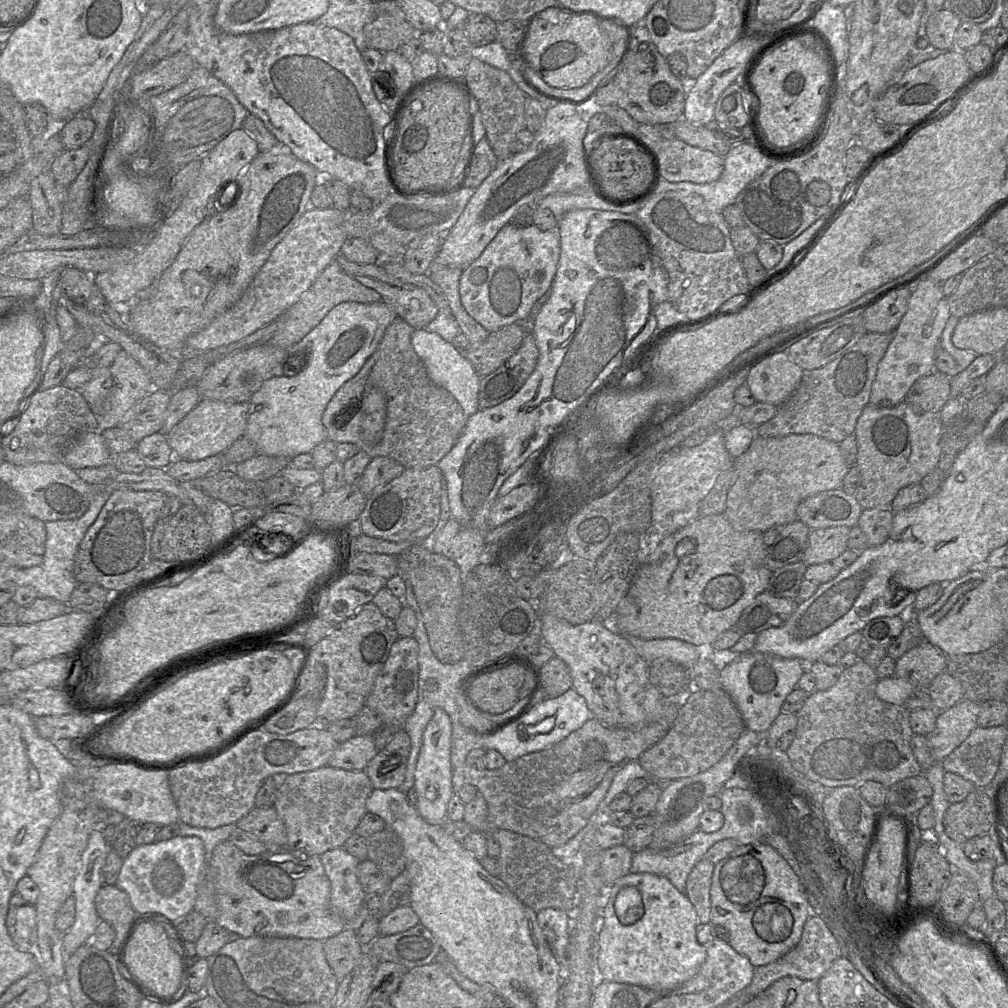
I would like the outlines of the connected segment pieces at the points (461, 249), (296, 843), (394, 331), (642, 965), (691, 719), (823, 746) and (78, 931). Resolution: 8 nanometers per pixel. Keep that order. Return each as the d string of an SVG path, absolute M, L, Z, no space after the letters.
M559 101L556 102L556 104L550 108L548 108L543 125L541 128L534 133L535 137L533 142L530 144L530 146L523 151L520 151L516 154L513 154L507 159L499 161L498 165L494 169L494 171L482 182L482 184L475 189L475 193L473 194L472 198L468 202L466 208L464 209L463 213L459 217L456 224L452 227L452 229L446 233L446 238L440 248L440 251L438 253L438 256L434 260L434 262L438 264L443 264L448 267L455 267L460 268L462 270L465 270L467 267L469 267L484 251L484 249L489 245L489 243L495 238L495 236L498 234L498 232L507 224L511 222L511 220L514 218L514 216L518 213L518 211L526 206L526 205L535 205L540 201L542 198L549 194L553 193L570 193L577 189L589 189L591 188L594 194L601 199L603 199L606 202L609 202L607 199L607 195L605 194L602 185L599 181L598 176L596 175L594 168L592 166L591 162L591 151L593 144L597 137L594 138L594 140L590 144L590 148L585 149L583 145L583 140L585 138L585 135L588 130L588 121L585 120L581 114L577 110L577 105L582 105L579 102L572 102L572 101Z
M324 766L313 771L287 775L278 788L273 806L287 831L285 847L316 856L344 847L367 813L366 800L372 790L365 771Z
M400 317L391 322L376 351L359 372L333 395L322 415L322 424L327 438L335 443L351 443L371 458L389 457L405 468L422 469L437 465L451 451L463 432L468 417L450 392L430 380L411 343L414 330Z
M628 873L626 876L619 878L612 885L612 893L609 902L602 911L601 930L597 935L597 941L600 948L598 957L599 980L639 985L658 992L668 992L675 989L692 978L705 961L706 949L697 940L698 925L699 919L693 904L686 894L677 890L677 888L666 877L652 873Z
M694 689L681 700L668 733L648 748L639 761L653 781L668 783L690 777L718 763L747 731L746 719L727 691Z
M859 659L856 664L844 669L831 688L810 694L804 706L796 713L796 735L786 750L796 770L827 789L840 786L859 787L869 780L889 788L905 778L923 773L911 748L914 733L910 726L910 711L904 705L898 706L880 700L875 692L878 680L876 671L863 659Z
M95 829L91 833L87 847L82 854L80 868L73 883L73 896L76 903L75 921L72 927L62 935L63 951L66 956L91 941L101 920L96 910L95 898L100 888L104 885L102 869L111 850L112 847L105 842L101 829Z

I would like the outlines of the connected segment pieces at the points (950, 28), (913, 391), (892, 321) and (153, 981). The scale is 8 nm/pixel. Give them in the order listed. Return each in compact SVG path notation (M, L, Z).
M926 5L926 11L921 19L921 31L924 32L924 34L928 37L930 44L932 47L938 48L938 49L956 49L954 46L954 40L956 32L961 25L960 18L950 9L938 9L934 11L933 13L930 13L927 10Z
M933 370L914 382L905 397L915 412L939 412L951 398L950 376Z
M914 285L893 291L863 311L867 332L893 332L908 310Z
M143 923L132 928L125 962L144 986L161 995L169 995L176 990L180 976L180 962L170 948L166 933L160 925Z

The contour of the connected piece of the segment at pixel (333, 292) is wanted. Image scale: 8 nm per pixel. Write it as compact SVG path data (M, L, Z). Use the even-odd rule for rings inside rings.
M334 260L324 269L311 287L300 296L299 300L276 319L277 330L268 343L275 347L287 349L312 331L338 304L342 302L375 303L379 301L381 301L381 296L376 290L364 286L346 274L338 262Z

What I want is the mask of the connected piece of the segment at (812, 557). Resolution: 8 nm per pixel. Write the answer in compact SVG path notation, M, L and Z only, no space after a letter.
M846 526L811 529L803 561L807 566L833 561L848 549L849 531Z

